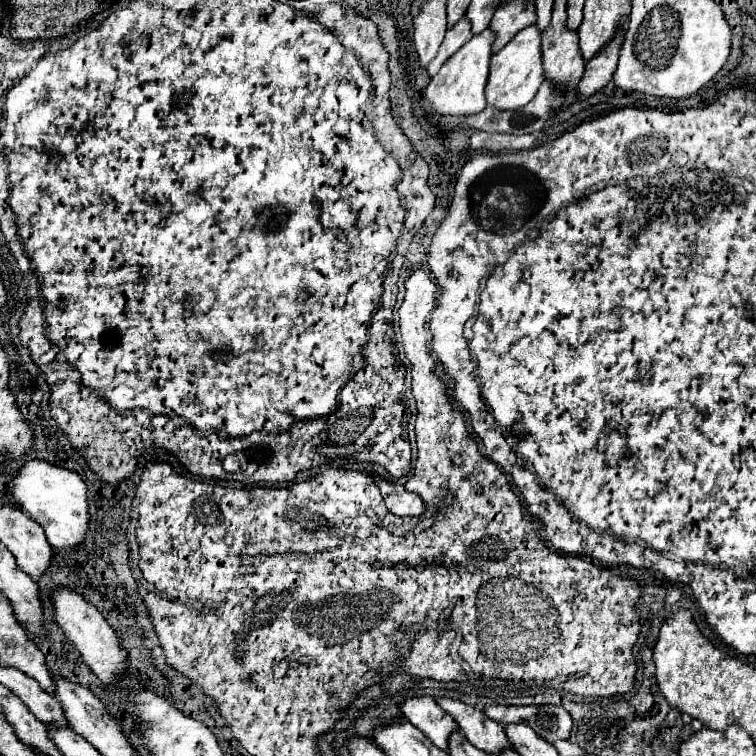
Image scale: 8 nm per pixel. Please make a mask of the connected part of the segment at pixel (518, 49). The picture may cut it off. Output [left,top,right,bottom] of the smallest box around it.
[487,27,543,109]

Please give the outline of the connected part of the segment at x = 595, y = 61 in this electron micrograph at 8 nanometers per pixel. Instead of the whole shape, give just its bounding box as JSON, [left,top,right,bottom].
[577,29,625,101]

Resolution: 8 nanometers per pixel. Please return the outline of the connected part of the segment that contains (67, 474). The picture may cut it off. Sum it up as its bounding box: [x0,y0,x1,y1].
[13,461,89,553]

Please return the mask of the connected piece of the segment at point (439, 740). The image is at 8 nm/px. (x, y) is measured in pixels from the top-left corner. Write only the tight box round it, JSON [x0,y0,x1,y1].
[401,697,457,751]

